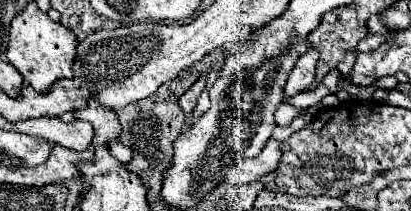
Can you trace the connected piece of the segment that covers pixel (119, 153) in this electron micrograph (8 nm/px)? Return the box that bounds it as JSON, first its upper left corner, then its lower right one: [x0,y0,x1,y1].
[109,142,131,164]

